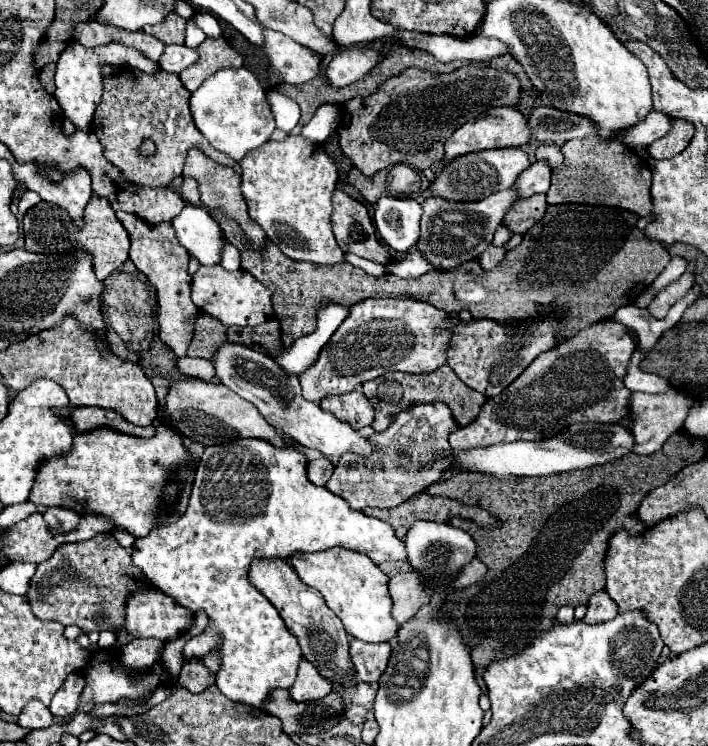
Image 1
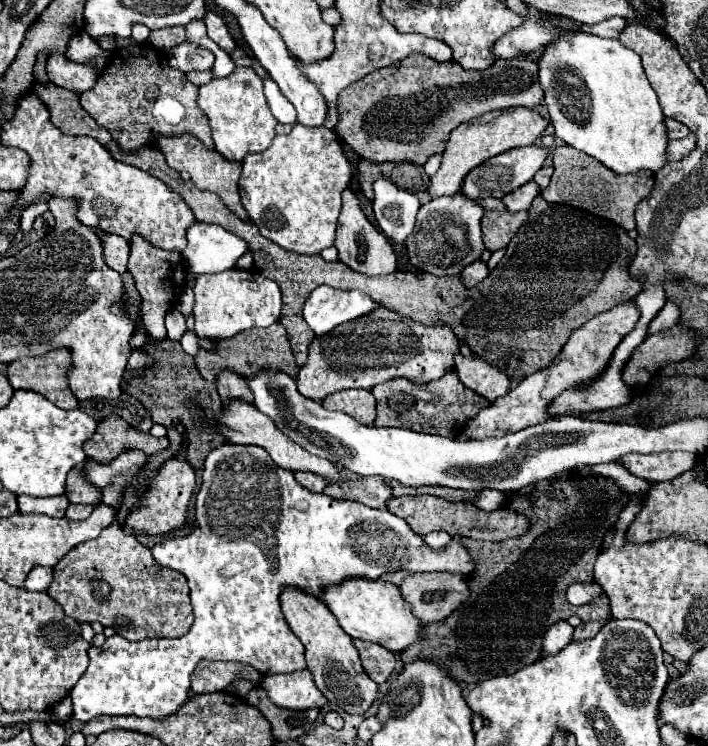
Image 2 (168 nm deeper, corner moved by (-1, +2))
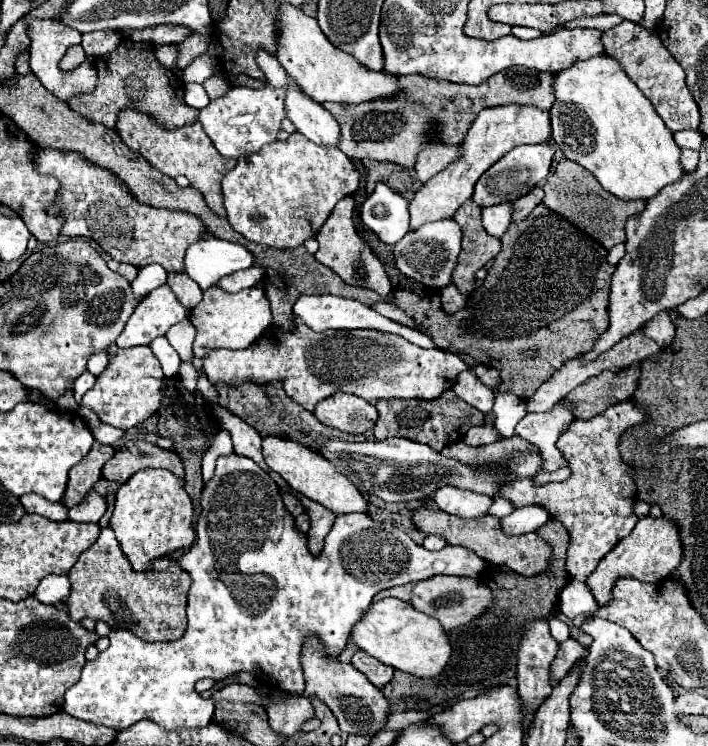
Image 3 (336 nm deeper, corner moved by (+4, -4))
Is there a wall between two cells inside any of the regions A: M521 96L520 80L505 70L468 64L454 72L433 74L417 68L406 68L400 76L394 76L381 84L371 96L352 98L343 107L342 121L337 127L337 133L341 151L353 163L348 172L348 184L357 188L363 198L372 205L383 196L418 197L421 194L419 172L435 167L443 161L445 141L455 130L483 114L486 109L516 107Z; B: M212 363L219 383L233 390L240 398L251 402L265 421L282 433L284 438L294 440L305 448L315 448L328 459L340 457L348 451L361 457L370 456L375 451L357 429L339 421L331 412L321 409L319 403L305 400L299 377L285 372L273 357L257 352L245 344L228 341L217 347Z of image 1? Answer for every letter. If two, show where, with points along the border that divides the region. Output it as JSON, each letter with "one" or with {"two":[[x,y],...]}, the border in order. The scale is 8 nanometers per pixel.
{"A":{"two":[[353,167],[355,166],[365,175],[370,176],[393,163],[404,162],[418,172]]},"B":"one"}

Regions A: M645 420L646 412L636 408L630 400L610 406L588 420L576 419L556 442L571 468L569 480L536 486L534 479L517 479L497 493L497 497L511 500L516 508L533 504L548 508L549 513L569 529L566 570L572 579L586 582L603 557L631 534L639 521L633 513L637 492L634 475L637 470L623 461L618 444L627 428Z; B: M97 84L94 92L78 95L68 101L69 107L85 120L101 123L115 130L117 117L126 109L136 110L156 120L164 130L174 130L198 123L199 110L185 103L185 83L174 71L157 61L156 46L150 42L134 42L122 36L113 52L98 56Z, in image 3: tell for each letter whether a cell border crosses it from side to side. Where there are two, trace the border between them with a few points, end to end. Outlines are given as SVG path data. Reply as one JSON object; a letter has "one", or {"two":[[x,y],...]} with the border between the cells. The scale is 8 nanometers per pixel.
{"A":"one","B":"one"}

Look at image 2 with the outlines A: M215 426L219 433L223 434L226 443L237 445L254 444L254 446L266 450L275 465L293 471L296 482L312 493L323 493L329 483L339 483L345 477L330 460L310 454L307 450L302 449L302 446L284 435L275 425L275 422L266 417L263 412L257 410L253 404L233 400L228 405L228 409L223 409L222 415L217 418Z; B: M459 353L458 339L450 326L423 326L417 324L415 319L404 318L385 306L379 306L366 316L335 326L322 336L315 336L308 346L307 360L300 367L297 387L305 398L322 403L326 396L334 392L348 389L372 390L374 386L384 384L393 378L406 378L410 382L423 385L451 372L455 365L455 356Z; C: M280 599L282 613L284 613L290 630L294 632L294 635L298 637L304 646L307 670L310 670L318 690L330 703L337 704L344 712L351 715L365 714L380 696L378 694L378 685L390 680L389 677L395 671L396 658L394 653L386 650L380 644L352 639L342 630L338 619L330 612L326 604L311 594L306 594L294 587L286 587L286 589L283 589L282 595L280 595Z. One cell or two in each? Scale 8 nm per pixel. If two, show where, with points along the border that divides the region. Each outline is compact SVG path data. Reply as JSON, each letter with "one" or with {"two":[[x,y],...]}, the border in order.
{"A":{"two":[[293,472],[299,470],[311,471],[321,475],[329,482]]},"B":"one","C":{"two":[[353,639],[352,643],[357,650],[361,666],[379,684]]}}

